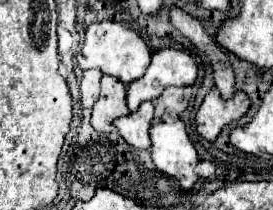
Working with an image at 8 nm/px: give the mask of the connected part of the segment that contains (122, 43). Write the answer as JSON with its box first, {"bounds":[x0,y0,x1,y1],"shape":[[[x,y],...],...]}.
{"bounds":[77,22,151,84],"shape":[[[97,22],[91,24],[87,28],[87,36],[85,36],[85,44],[81,50],[81,56],[77,56],[77,62],[81,66],[81,70],[89,70],[89,68],[99,68],[103,74],[115,76],[121,82],[129,84],[133,80],[137,80],[141,74],[145,74],[149,62],[151,62],[151,50],[147,48],[145,40],[125,28],[119,22]]]}

